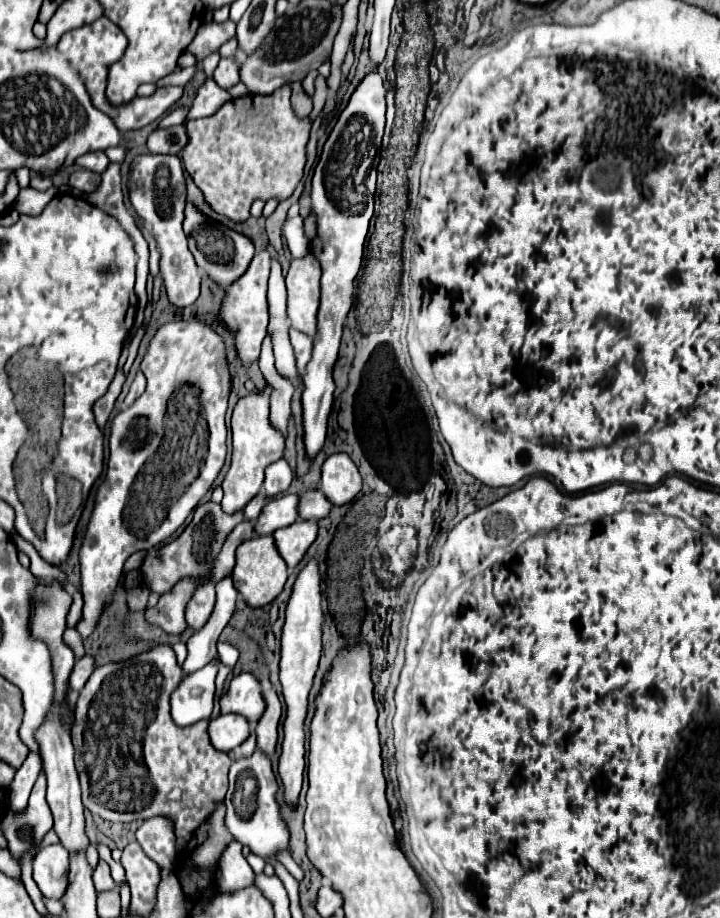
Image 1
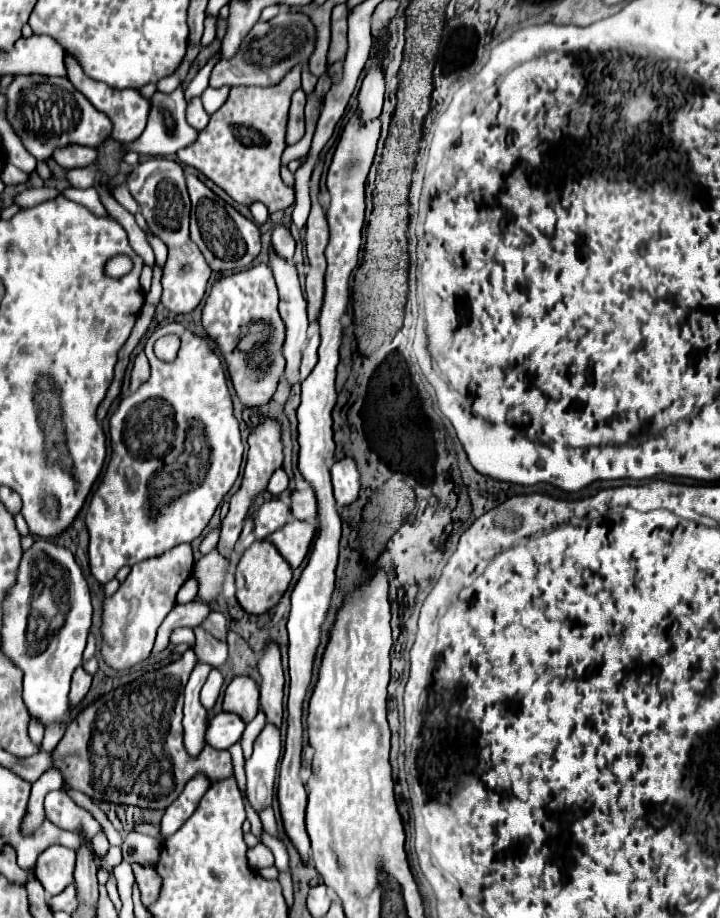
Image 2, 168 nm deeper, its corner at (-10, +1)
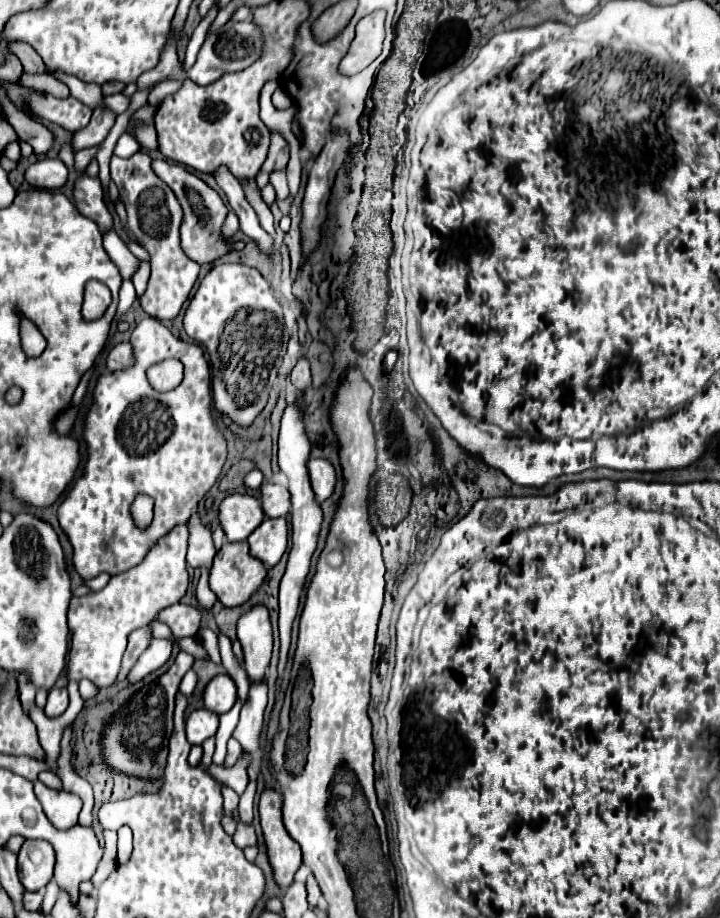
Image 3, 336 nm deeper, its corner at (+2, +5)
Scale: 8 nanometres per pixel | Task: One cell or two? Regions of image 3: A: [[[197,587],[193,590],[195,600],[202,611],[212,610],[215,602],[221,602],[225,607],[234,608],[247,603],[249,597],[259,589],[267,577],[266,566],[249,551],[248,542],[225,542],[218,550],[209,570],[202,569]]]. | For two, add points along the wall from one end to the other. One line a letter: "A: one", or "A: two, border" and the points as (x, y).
A: two, border (209, 570), (207, 583), (217, 600)

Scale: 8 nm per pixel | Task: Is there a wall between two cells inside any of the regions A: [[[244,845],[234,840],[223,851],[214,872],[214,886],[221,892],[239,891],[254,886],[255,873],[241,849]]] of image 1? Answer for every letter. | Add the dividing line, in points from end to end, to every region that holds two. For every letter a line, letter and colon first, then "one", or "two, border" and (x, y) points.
A: one

